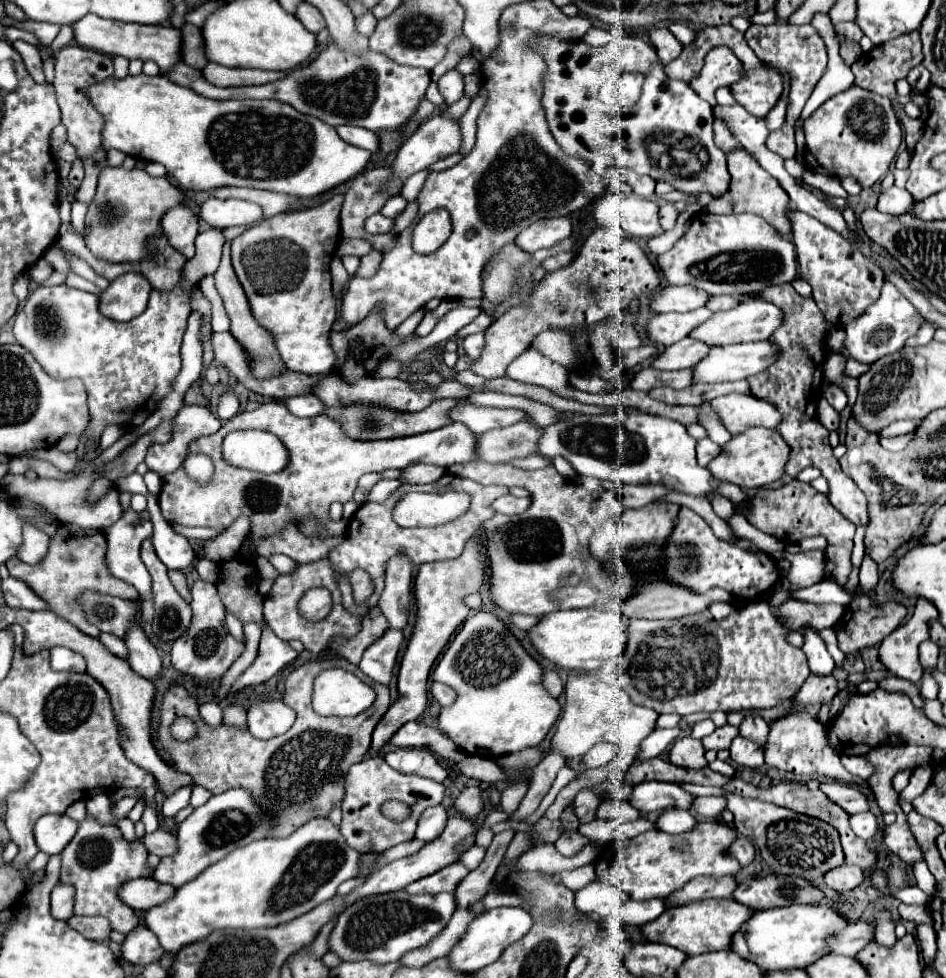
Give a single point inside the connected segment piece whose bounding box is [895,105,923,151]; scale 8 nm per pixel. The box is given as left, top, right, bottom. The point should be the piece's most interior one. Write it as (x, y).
(913, 128)

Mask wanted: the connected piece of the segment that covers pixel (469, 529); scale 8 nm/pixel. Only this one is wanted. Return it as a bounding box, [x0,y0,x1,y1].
[327,475,509,617]

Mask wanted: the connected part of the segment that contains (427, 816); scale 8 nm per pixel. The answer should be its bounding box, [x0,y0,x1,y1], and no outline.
[415,805,447,843]

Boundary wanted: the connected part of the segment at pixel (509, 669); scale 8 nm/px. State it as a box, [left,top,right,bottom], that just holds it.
[433,613,561,757]

